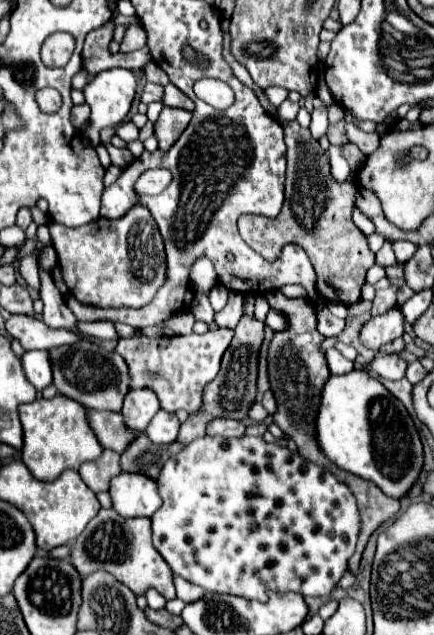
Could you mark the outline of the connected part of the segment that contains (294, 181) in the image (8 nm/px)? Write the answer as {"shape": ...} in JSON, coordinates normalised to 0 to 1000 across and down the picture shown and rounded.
{"shape":[[[687,191],[650,194],[664,228],[664,266],[659,266],[659,317],[650,335],[636,345],[599,339],[558,339],[548,361],[558,376],[608,408],[627,411],[627,398],[645,398],[650,386],[691,386],[719,411],[733,433],[733,455],[751,471],[770,477],[820,477],[829,474],[829,455],[839,449],[843,427],[866,414],[839,367],[811,348],[820,291],[783,288],[760,272],[756,244],[737,225],[714,213],[710,203],[691,200]]]}

